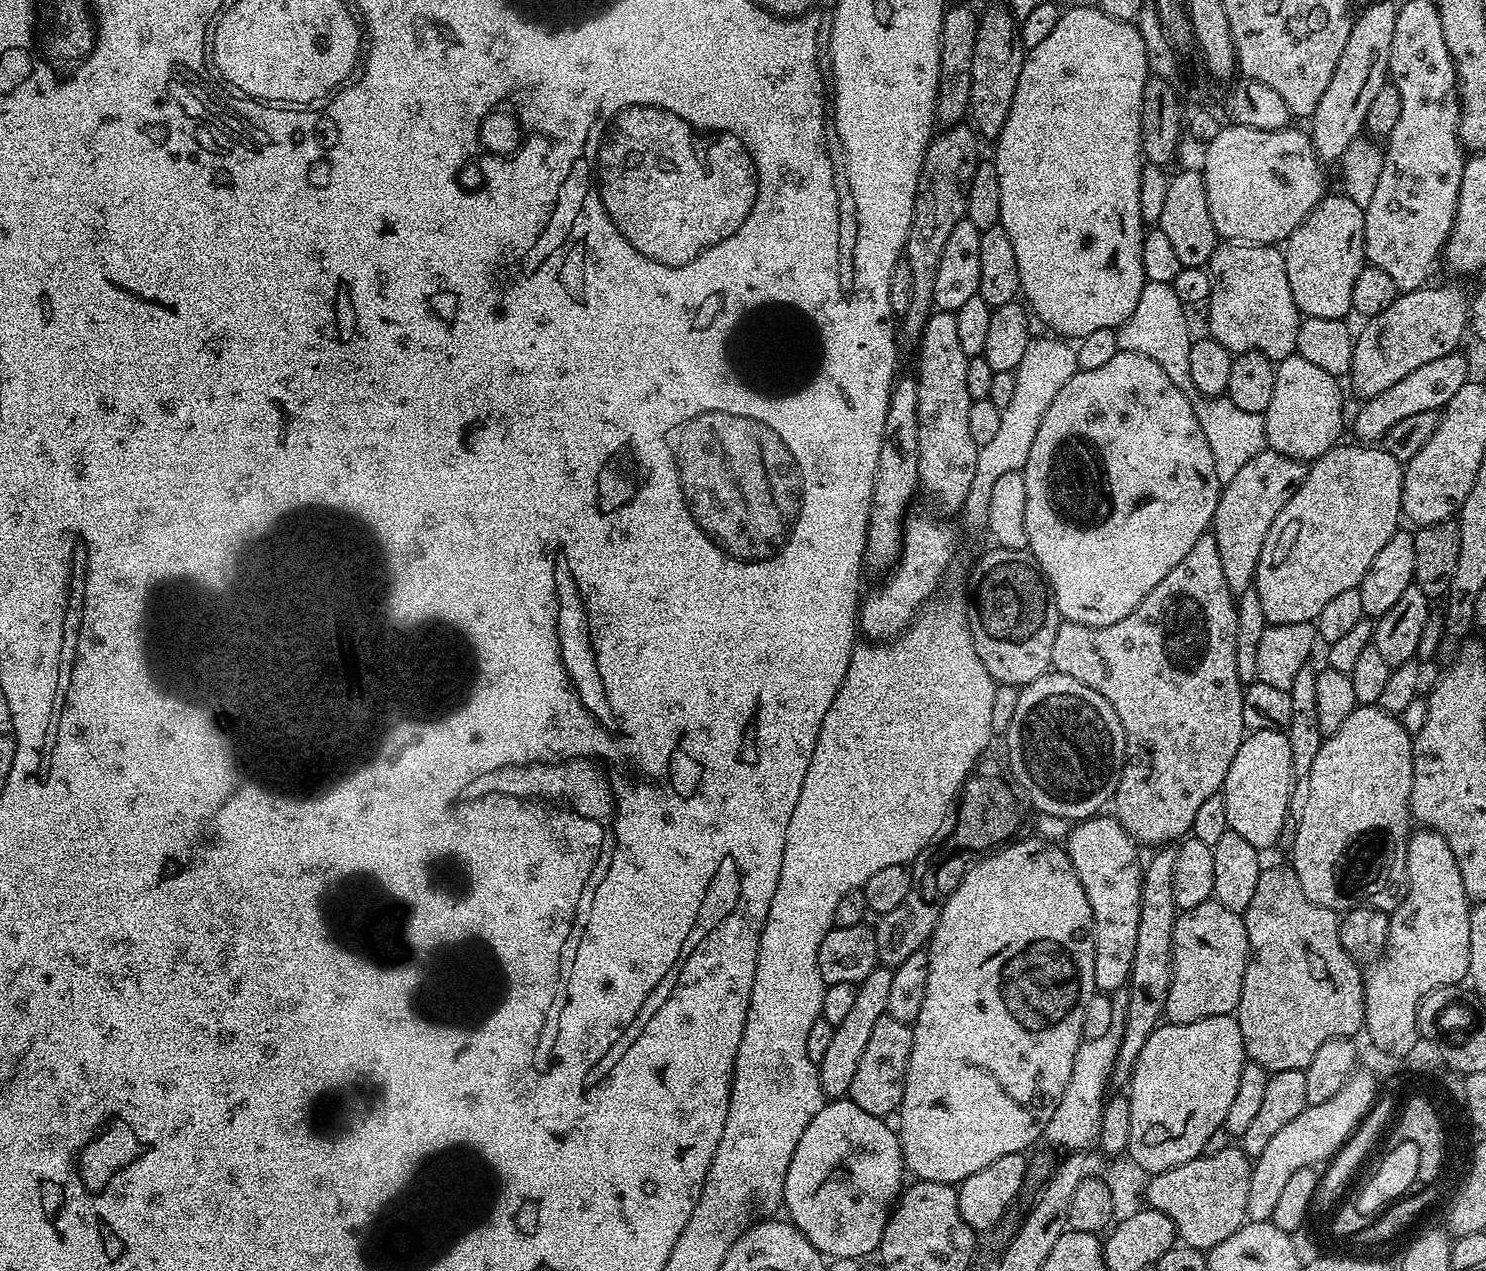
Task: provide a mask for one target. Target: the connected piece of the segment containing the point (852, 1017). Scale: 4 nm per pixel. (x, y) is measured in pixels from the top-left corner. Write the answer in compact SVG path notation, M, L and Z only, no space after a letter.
M877 966L866 978L860 981L856 997L848 1017L842 1023L835 1025L836 1033L830 1041L830 1047L826 1049L826 1054L822 1057L822 1062L818 1066L820 1069L820 1085L828 1100L838 1100L847 1097L850 1090L850 1082L854 1082L854 1073L858 1070L858 1062L866 1050L866 1041L874 1031L874 1025L878 1018L886 1014L886 1002L890 995L890 978L892 969Z

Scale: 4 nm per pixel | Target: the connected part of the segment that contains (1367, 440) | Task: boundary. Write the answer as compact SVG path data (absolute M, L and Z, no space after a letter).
M1457 350L1446 354L1446 358L1434 358L1434 362L1426 362L1426 366L1418 366L1418 370L1406 374L1406 378L1394 382L1390 390L1382 390L1382 394L1363 401L1356 412L1355 439L1368 446L1375 445L1383 441L1388 431L1402 419L1422 414L1423 411L1435 412L1443 409L1450 402L1450 398L1454 398L1454 394L1458 394L1458 390L1462 390L1462 386L1470 379L1468 360L1462 353L1463 351Z

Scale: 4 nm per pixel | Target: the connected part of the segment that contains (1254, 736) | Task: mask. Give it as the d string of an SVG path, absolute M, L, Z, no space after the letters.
M1278 730L1249 731L1238 746L1238 754L1234 754L1234 762L1230 762L1230 770L1226 770L1224 779L1222 795L1226 802L1226 822L1229 829L1242 834L1242 838L1246 838L1246 842L1250 842L1250 846L1257 850L1275 849L1280 842L1282 826L1290 815L1291 808L1288 807L1292 804L1292 788L1294 789L1294 777L1288 733Z

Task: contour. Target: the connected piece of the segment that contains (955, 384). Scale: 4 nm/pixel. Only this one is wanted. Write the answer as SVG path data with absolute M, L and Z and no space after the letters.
M939 310L933 311L932 315L928 317L924 332L921 334L918 341L920 347L920 374L915 377L918 390L918 474L919 487L928 491L928 496L941 508L944 512L959 513L963 509L966 502L966 494L970 494L970 481L974 479L974 470L976 469L976 454L977 447L974 438L970 438L970 406L973 400L966 390L966 366L968 365L968 356L962 354L962 342L958 338L958 322L956 321L956 314L954 312L942 312Z

